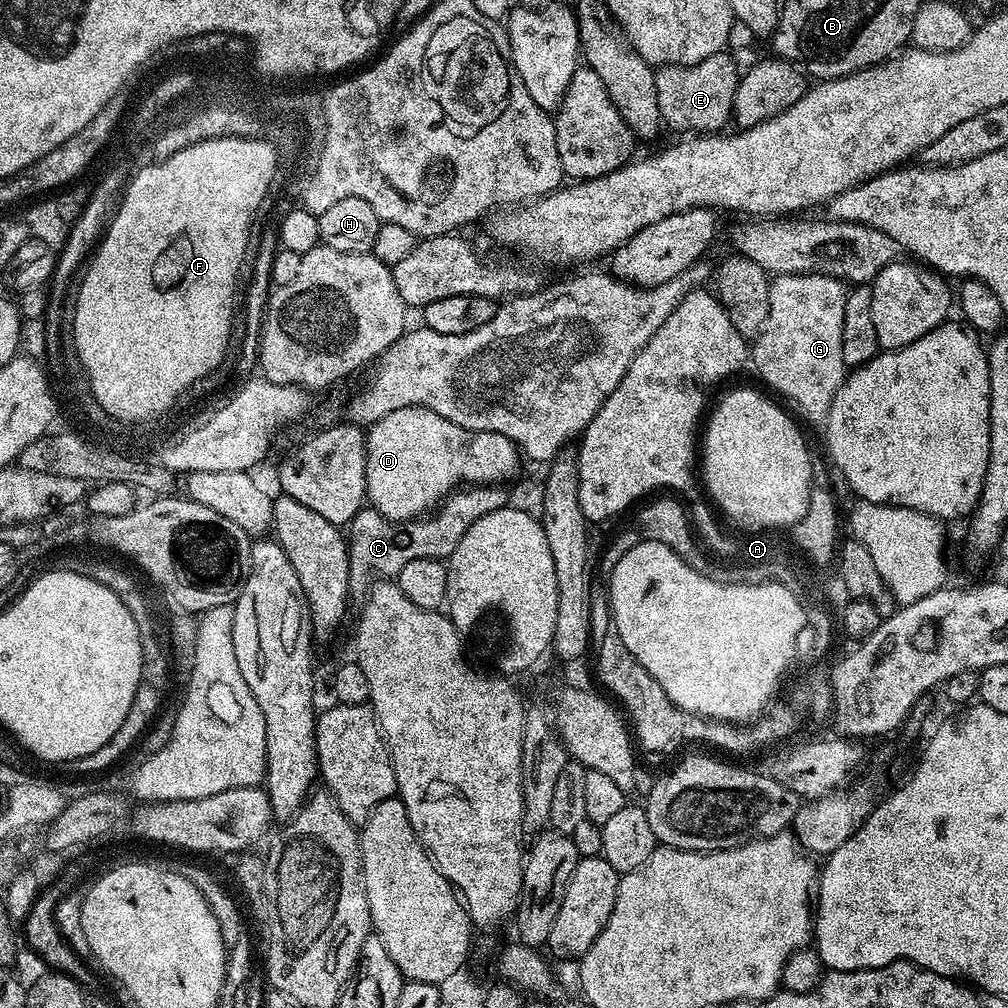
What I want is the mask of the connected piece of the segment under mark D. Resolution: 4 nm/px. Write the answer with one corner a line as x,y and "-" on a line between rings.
429,408
394,410
366,432
367,503
387,520
403,522
431,513
449,492
465,484
504,484
520,468
522,453
510,438
493,432
471,432

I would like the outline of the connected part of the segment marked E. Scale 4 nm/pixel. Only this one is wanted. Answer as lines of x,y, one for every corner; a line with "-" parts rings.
725,50
715,52
710,58
706,58
697,64
665,64
655,69
656,89
658,90
658,110
660,119
665,125
668,124
680,134
716,134
721,131
720,128
726,125
732,118
732,107
734,106
734,96
736,87
740,81
741,69
736,69
737,58
731,51

